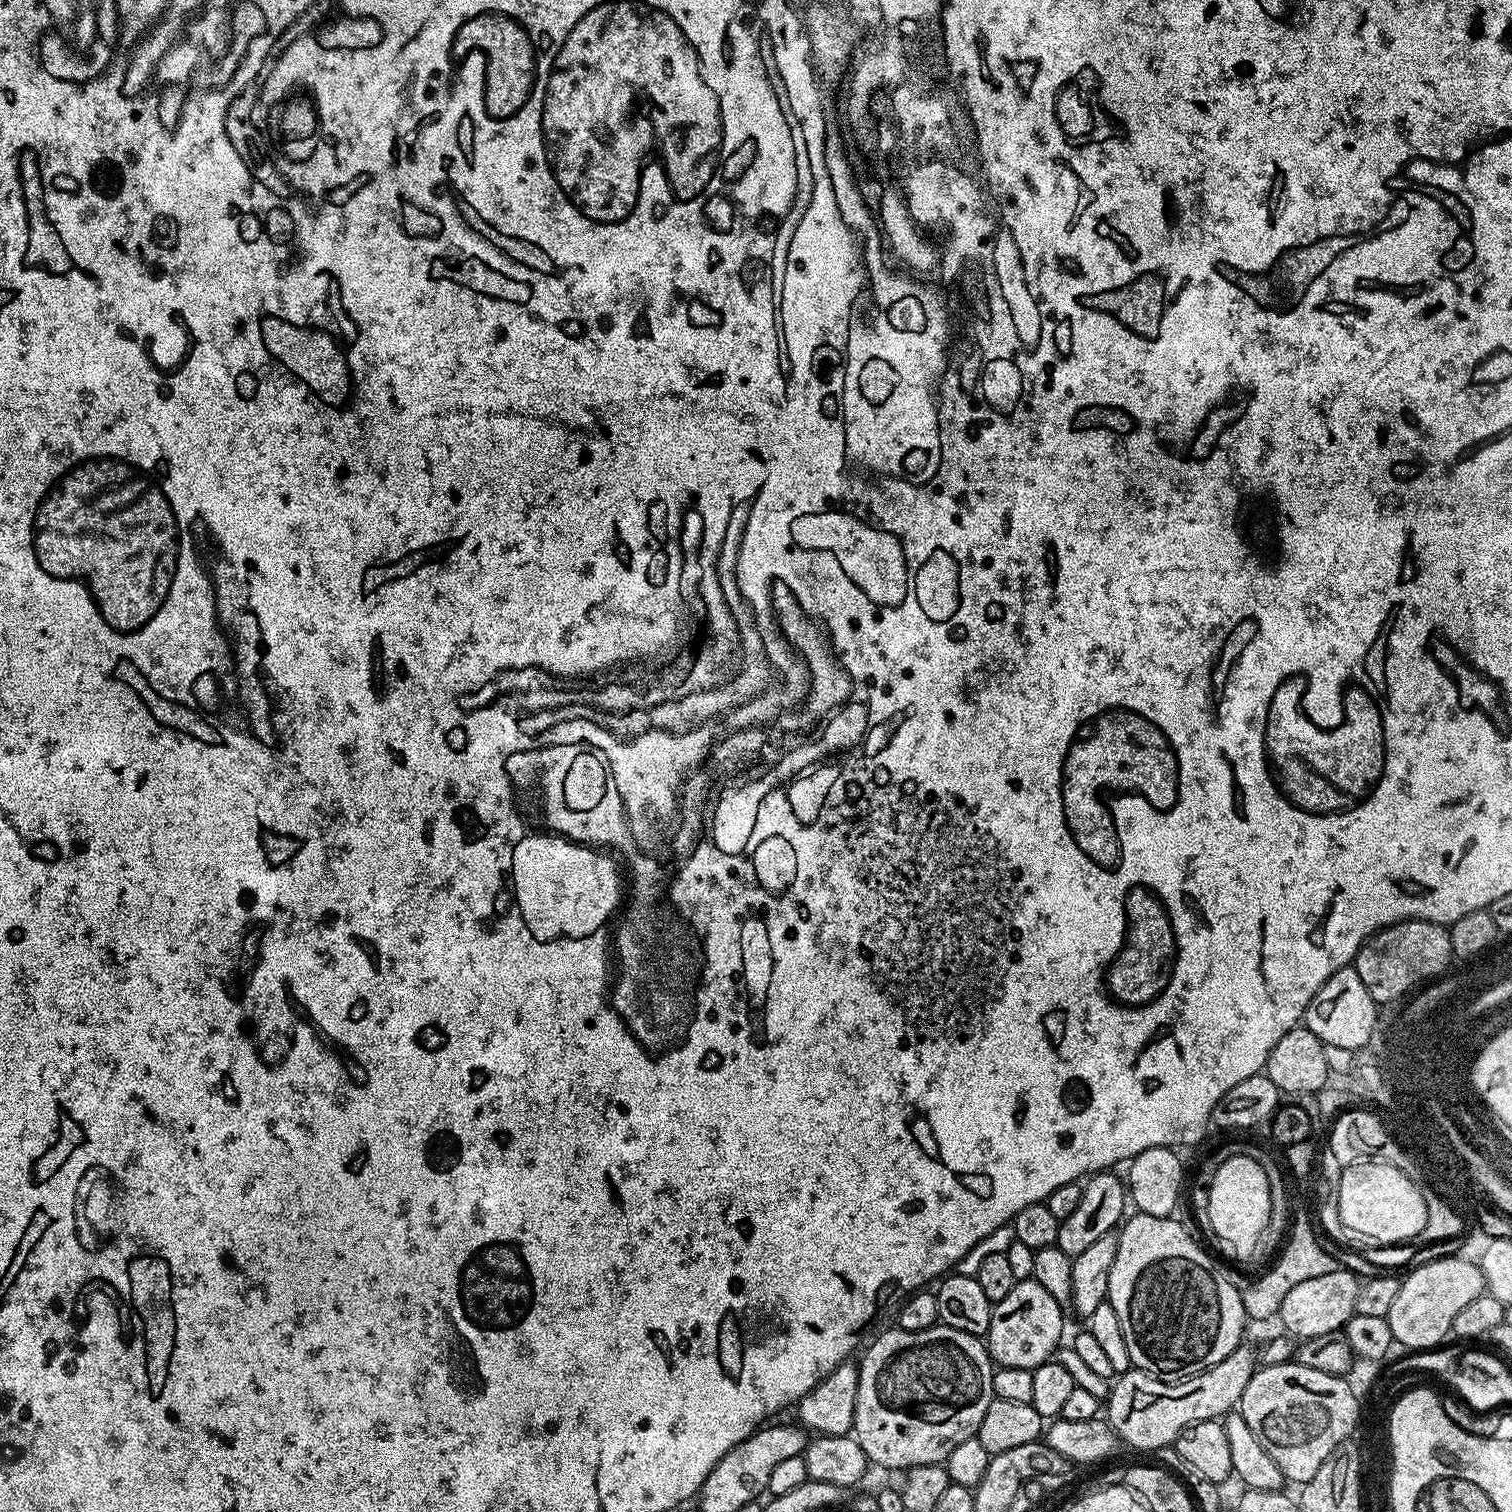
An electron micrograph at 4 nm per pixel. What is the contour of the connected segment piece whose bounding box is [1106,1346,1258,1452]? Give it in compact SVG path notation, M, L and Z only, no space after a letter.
M1247 1346L1235 1348L1222 1362L1210 1366L1204 1372L1196 1372L1193 1376L1183 1378L1161 1378L1151 1376L1148 1372L1129 1370L1111 1385L1106 1397L1106 1419L1108 1425L1116 1431L1117 1437L1124 1440L1132 1448L1141 1448L1144 1452L1152 1452L1155 1448L1175 1445L1176 1439L1190 1426L1207 1420L1220 1420L1239 1405L1242 1390L1246 1390L1246 1382L1250 1382L1253 1372L1258 1367L1257 1357Z

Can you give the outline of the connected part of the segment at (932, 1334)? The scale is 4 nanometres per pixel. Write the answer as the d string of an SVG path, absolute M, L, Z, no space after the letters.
M937 1323L926 1330L902 1330L898 1326L892 1326L889 1332L884 1332L864 1352L864 1357L858 1360L860 1381L858 1382L858 1394L854 1406L854 1418L852 1419L852 1432L856 1441L862 1446L862 1450L868 1456L873 1465L881 1464L884 1468L900 1468L907 1470L914 1466L930 1466L931 1464L944 1464L948 1455L962 1442L973 1439L976 1432L982 1426L982 1418L986 1418L986 1410L994 1399L992 1394L992 1373L994 1361L988 1355L985 1341L979 1336L971 1336L962 1330L954 1330L950 1326Z

